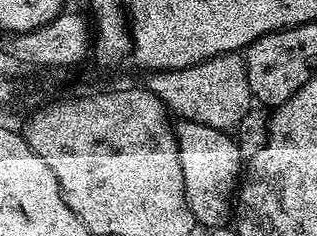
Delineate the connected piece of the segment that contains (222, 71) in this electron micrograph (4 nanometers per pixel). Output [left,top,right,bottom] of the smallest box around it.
[148,53,255,131]

